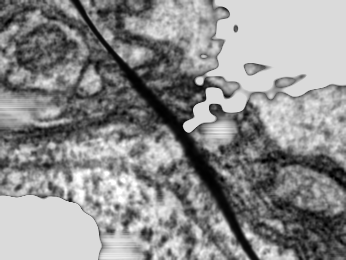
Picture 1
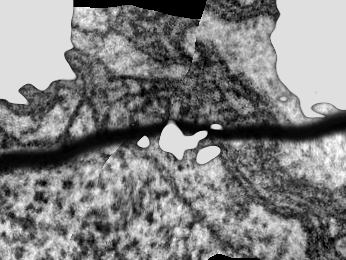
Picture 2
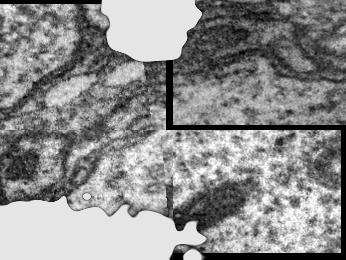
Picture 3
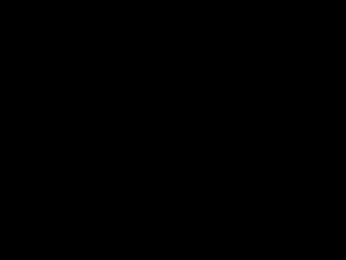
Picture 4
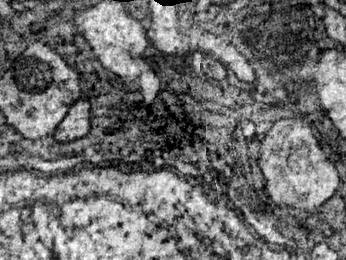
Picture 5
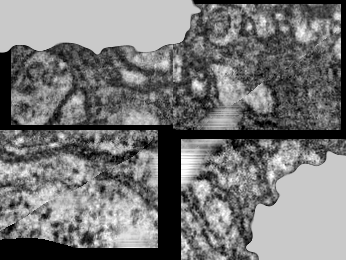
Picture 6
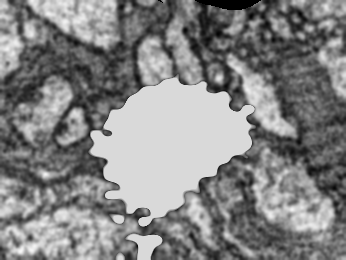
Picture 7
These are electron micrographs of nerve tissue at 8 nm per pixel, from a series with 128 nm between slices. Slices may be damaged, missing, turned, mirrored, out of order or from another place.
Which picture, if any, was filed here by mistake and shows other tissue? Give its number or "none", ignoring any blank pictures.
3

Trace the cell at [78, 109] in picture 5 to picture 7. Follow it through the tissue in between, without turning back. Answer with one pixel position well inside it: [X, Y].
[75, 127]

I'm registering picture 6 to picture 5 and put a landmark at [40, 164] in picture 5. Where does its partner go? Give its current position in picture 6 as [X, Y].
[14, 144]

